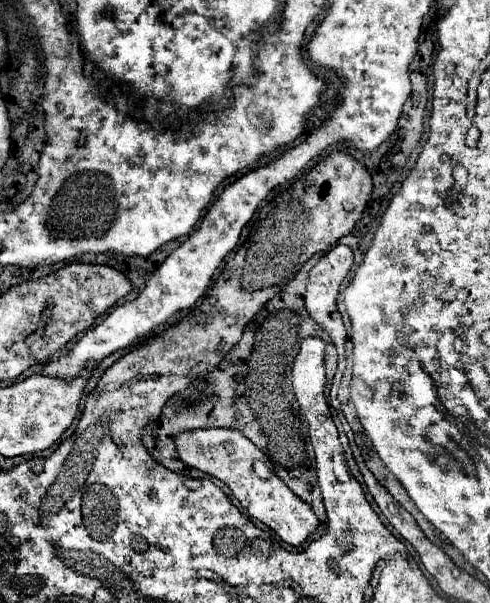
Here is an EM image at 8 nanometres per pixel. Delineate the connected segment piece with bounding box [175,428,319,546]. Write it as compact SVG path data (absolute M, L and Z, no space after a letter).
M207 428L207 430L189 430L181 432L175 438L177 454L187 464L201 472L209 472L209 476L219 478L225 482L231 492L241 500L241 506L259 522L275 530L281 540L291 546L303 544L319 526L317 516L313 514L311 506L299 500L285 482L273 472L271 462L267 456L239 430L229 428Z

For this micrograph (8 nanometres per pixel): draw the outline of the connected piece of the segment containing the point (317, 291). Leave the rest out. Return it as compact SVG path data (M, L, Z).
M335 246L333 250L329 250L309 272L309 284L307 284L307 292L305 292L305 310L307 314L329 334L329 338L333 340L339 360L337 360L337 372L343 374L345 370L345 340L347 340L347 332L341 320L341 314L337 312L335 300L337 300L337 292L339 286L343 282L343 278L349 274L353 266L353 252L349 246Z

